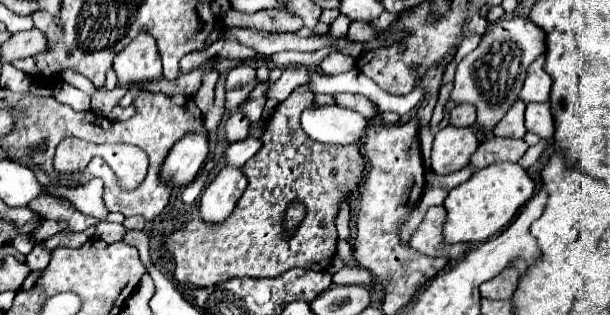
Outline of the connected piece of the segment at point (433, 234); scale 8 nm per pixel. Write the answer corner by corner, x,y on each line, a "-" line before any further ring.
431,206
421,220
419,228
413,232
409,246
427,256
447,256
451,260
461,258
467,252
467,244
445,244
443,242
443,222
445,222
445,208

